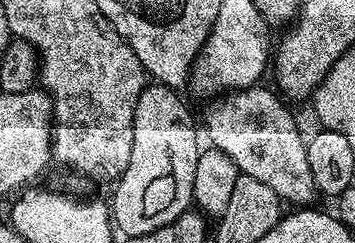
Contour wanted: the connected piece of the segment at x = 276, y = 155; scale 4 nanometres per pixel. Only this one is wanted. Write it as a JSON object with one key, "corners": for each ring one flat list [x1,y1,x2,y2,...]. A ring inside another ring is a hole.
{"corners":[[254,86,251,88,243,88,235,92,231,92,220,97,221,100,217,105,214,106,213,109,210,110,209,113,205,116,205,128,203,124,203,132,209,135,208,143,212,145,214,148,218,148,219,150,223,150,223,154,227,154,227,158,231,158,231,162,235,162,235,166,237,167,238,173,242,176,250,176,251,178,257,179,258,182,263,182,263,186,271,186,271,190,275,190,275,194,278,198,283,201,286,205,289,206,309,206,314,202,313,199,318,199,319,193,317,191,317,187,315,186,315,178,311,178,311,166,307,163,307,150,305,149,307,140,303,135,301,137,301,132,297,129,297,120,295,117,289,113,287,107,289,107,283,100,280,95,272,87,269,88,261,88,262,86]]}

